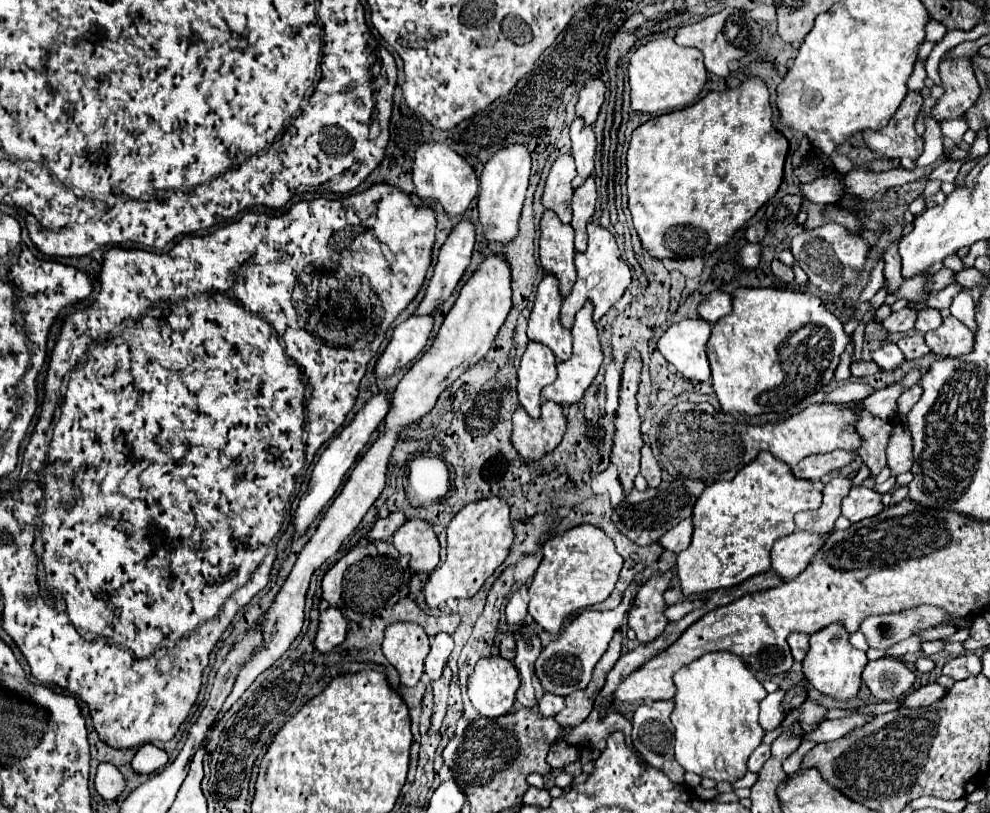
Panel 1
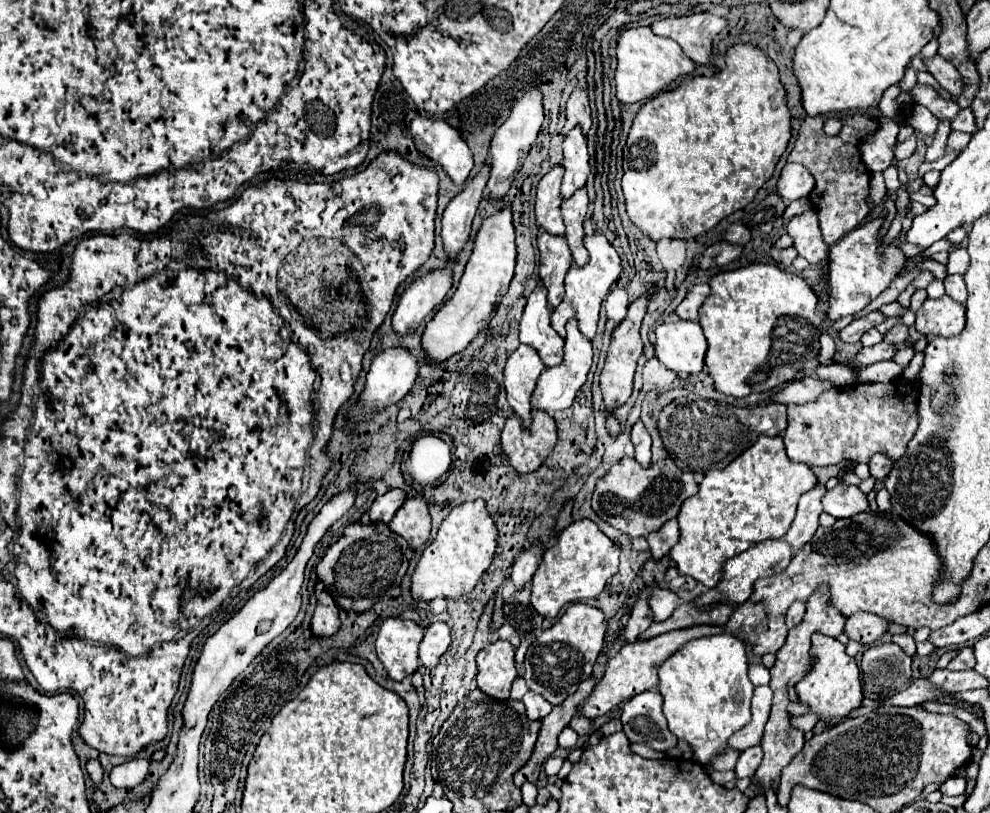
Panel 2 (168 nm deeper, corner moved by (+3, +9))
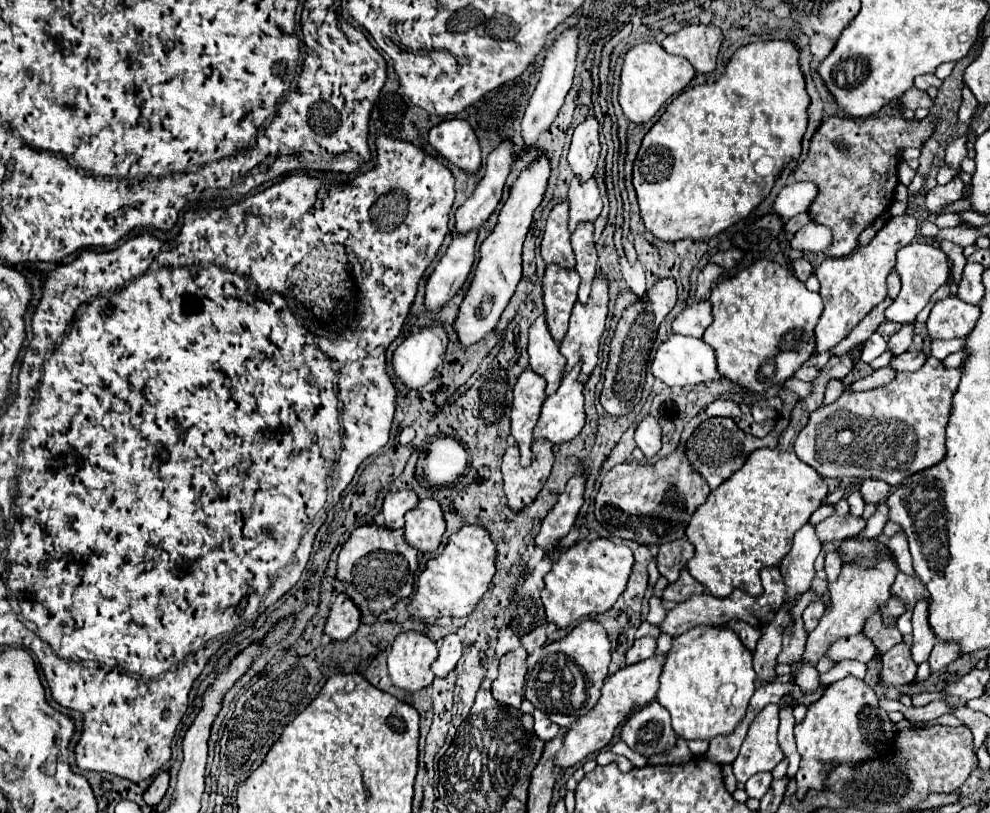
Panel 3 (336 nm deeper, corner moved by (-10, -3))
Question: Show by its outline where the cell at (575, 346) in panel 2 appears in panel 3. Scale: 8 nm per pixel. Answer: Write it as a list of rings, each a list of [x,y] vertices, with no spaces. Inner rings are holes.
[[[578,370],[562,378],[556,394],[542,404],[538,424],[534,426],[534,440],[548,440],[554,446],[570,442],[584,426],[584,384],[578,382]]]

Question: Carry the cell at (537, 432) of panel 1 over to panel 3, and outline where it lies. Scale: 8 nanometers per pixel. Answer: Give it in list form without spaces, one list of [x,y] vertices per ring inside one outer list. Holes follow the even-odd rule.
[[[532,442],[530,448],[532,448],[532,464],[528,468],[520,466],[516,446],[510,446],[502,456],[504,496],[512,512],[520,512],[530,502],[534,502],[536,494],[542,490],[546,478],[550,476],[554,464],[552,446],[546,446],[546,442]]]

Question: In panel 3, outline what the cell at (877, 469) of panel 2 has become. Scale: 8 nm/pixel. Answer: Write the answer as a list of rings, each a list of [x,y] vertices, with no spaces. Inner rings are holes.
[[[864,480],[858,488],[858,492],[862,494],[862,500],[864,504],[878,504],[882,500],[886,500],[888,492],[890,492],[890,486],[882,480]]]

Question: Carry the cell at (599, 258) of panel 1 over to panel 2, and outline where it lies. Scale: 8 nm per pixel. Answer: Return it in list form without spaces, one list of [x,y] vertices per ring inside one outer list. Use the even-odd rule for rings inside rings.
[[[593,232],[591,236],[585,236],[585,248],[589,250],[589,262],[585,266],[577,266],[573,264],[567,272],[565,278],[565,296],[561,300],[561,304],[551,312],[551,326],[563,336],[565,334],[565,322],[569,318],[577,318],[579,320],[579,328],[587,338],[595,336],[597,330],[597,316],[599,316],[599,306],[605,300],[605,296],[609,294],[611,286],[619,280],[623,266],[621,266],[621,256],[619,252],[611,246],[611,242],[601,234],[601,232]]]

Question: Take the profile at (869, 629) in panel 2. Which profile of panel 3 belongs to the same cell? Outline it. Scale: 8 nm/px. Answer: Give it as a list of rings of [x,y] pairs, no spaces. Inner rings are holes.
[[[856,634],[850,638],[840,638],[836,640],[828,652],[826,658],[830,658],[832,662],[840,662],[840,660],[858,660],[868,664],[874,658],[876,646],[864,636],[864,634]]]

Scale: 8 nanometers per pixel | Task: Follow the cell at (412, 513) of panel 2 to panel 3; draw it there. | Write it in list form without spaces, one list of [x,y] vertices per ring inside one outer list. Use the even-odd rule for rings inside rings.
[[[424,498],[406,512],[406,542],[420,552],[434,552],[440,546],[444,530],[446,522],[442,516],[442,508],[434,498]]]

